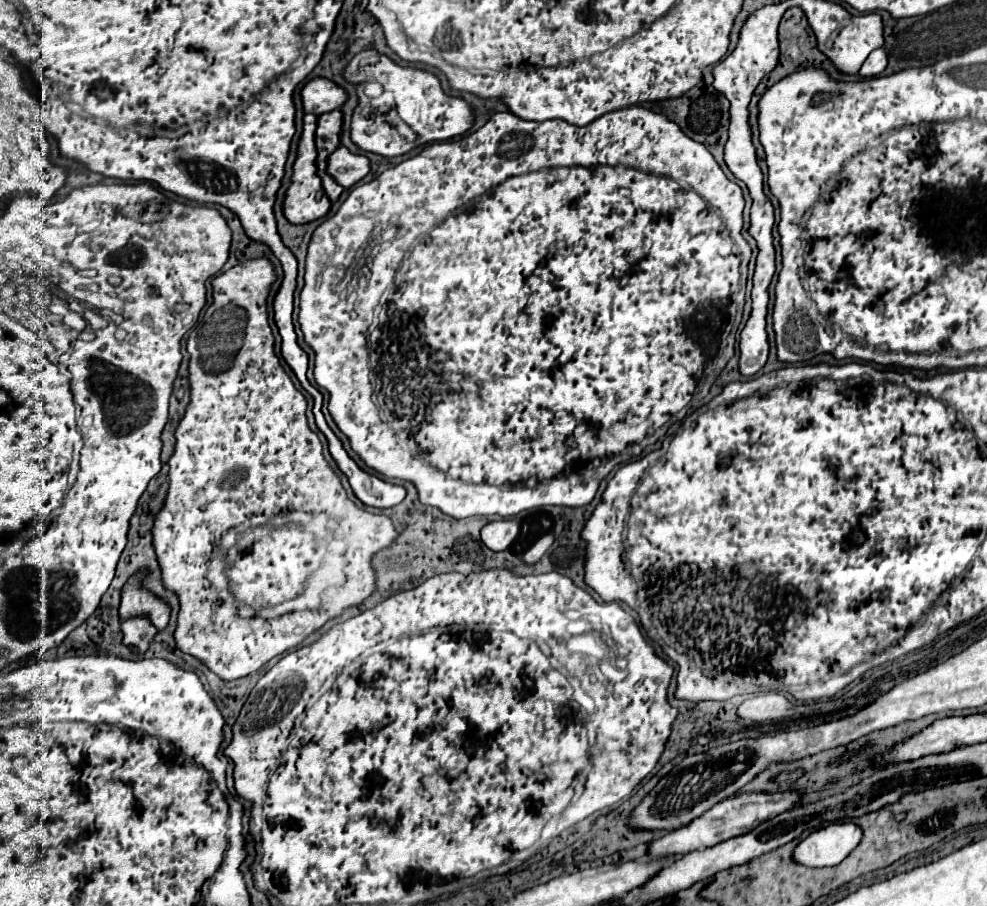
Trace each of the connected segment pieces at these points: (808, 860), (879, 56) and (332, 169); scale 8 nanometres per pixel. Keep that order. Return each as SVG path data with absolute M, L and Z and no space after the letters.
M852 823L828 825L808 835L794 851L794 859L806 867L838 865L862 839L860 827Z
M884 47L874 49L868 55L868 59L864 61L864 65L860 69L860 77L876 77L876 75L880 75L886 69L886 65L888 65L888 55L886 55Z
M338 147L332 157L328 157L328 175L342 187L352 187L370 171L370 163L364 155L350 153L346 147Z

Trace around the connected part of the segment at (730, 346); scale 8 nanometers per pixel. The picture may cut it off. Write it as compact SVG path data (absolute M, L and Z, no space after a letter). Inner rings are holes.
M634 105L634 107L628 107L628 109L618 109L618 111L612 111L612 113L606 113L606 115L604 115L604 117L598 117L598 119L596 119L596 121L592 121L592 123L588 123L588 125L584 125L584 127L576 127L576 125L570 125L570 123L566 123L566 121L562 121L562 119L552 119L552 121L544 121L544 123L536 123L536 121L526 121L526 119L520 119L520 117L516 117L516 115L514 115L514 113L510 113L510 111L504 111L504 113L494 113L494 115L492 115L492 117L490 117L490 121L488 121L488 123L486 123L486 125L484 125L484 127L482 127L482 129L478 129L478 131L474 131L474 133L472 133L472 135L468 135L468 137L464 137L464 139L460 139L460 141L444 141L444 143L432 143L432 145L428 145L428 147L424 147L424 149L422 149L422 151L420 151L420 155L414 155L414 157L410 157L410 159L406 159L406 161L402 161L402 163L400 163L400 165L396 165L396 167L390 167L390 169L386 169L386 171L384 171L384 173L382 173L382 175L378 175L378 177L376 177L376 179L374 179L374 181L370 181L370 183L364 183L364 185L358 185L358 187L356 187L356 189L352 189L352 193L350 193L350 195L348 195L348 199L346 199L346 201L344 201L344 203L342 203L342 207L340 207L340 209L338 209L338 211L336 211L336 213L334 213L334 215L332 215L332 217L326 217L326 219L324 219L324 221L322 221L322 223L320 223L320 225L318 225L318 227L316 227L316 231L314 231L314 235L312 235L312 241L310 241L310 247L308 247L308 257L306 257L306 275L304 275L304 289L302 289L302 293L300 293L300 315L298 315L298 321L300 321L300 327L302 327L302 331L304 331L304 340L305 340L305 342L306 342L306 343L308 343L308 345L310 345L310 347L312 347L312 349L314 349L314 351L316 351L316 367L314 367L314 377L316 377L316 383L318 383L318 385L320 385L320 387L324 387L324 389L326 389L326 391L328 391L328 393L330 393L330 403L328 403L328 411L330 411L330 415L332 415L332 419L334 419L334 421L336 421L336 425L338 425L338 429L340 429L340 431L342 431L342 433L344 433L344 435L346 435L346 437L348 437L348 439L350 439L350 447L352 447L352 449L354 449L354 453L356 453L356 455L358 455L358 457L360 457L360 459L362 459L362 461L364 461L364 463L366 463L366 465L368 465L368 467L372 467L372 469L376 469L376 471L378 471L378 473L382 473L382 475L386 475L386 477L392 477L392 479L402 479L402 481L412 481L412 483L414 483L414 485L416 485L416 489L418 489L418 495L420 495L420 503L424 503L424 505L432 505L432 507L436 507L436 509L440 509L440 511L442 511L442 513L446 513L446 515L450 515L450 517L454 517L454 519L464 519L464 517L474 517L474 515L498 515L498 516L500 516L500 517L502 517L502 518L508 518L508 517L512 517L512 516L514 516L514 515L516 515L516 513L520 513L520 512L521 512L521 511L524 511L524 510L528 510L528 509L540 509L540 508L541 508L541 507L542 507L542 506L543 506L543 505L559 505L559 506L564 506L564 507L572 507L572 508L578 508L578 507L584 507L584 505L588 505L588 503L590 503L590 501L592 501L592 499L594 499L594 495L596 495L596 491L598 491L598 487L600 487L600 483L602 483L602 479L606 479L606 477L608 477L608 473L610 473L610 471L612 471L612 469L614 469L614 467L616 467L616 465L622 465L622 463L628 463L628 461L632 461L632 459L636 459L636 457L640 457L640 455L642 455L642 451L640 451L640 445L644 445L644 437L652 437L652 433L656 433L656 429L664 429L664 425L666 425L666 423L670 423L670 421L672 421L672 423L674 423L674 421L676 421L676 415L678 415L678 413L680 413L680 411L682 411L682 409L686 409L686 407L688 407L688 405L690 405L690 403L692 403L692 401L694 401L694 399L696 399L696 391L698 391L698 387L700 387L700 397L704 397L704 391L708 391L708 389L710 389L710 385L712 385L712 383L714 383L714 381L716 381L716 377L718 377L718 375L720 375L720 373L722 373L722 369L724 369L724 367L726 367L726 363L728 363L728 361L730 361L730 359L732 359L732 357L734 357L734 337L732 337L732 339L728 339L728 337L730 337L730 333L732 333L732 329L734 329L734 335L736 335L736 329L738 329L738 325L740 325L740 321L742 321L742 307L744 307L744 304L745 304L745 292L746 292L746 282L747 282L747 278L748 278L748 264L749 264L749 261L750 261L750 258L751 258L751 255L752 255L752 251L751 251L751 248L750 248L750 246L749 246L749 244L748 244L748 243L746 243L746 240L745 240L745 239L744 239L744 238L743 238L743 236L742 236L742 234L741 234L741 231L742 231L742 226L743 226L743 211L744 211L744 206L745 206L745 201L744 201L744 197L742 197L742 189L740 189L740 187L738 187L738 185L736 185L736 183L732 183L732 181L728 181L728 179L726 179L726 175L724 175L724 171L722 171L722 169L720 169L720 165L718 165L718 163L716 163L716 161L714 161L714 157L712 157L712 155L710 155L710 153L708 153L708 149L706 149L706 147L704 147L704 145L702 145L702 143L696 143L696 141L692 141L692 139L690 139L690 137L686 137L686 135L684 135L684 133L680 133L680 127L678 127L678 125L676 125L676 123L672 123L672 121L670 121L670 119L666 119L666 117L662 117L662 115L658 115L658 113L654 113L654 111L650 111L650 109L644 109L644 107L636 107L636 105ZM380 314L385 314L385 319L386 319L386 335L384 335L384 329L382 329L382 345L380 345L380 349L382 349L382 357L380 357L380 361L378 361L378 359L372 359L372 369L368 369L368 358L369 358L369 357L368 357L368 349L366 349L366 341L367 341L367 347L368 347L368 337L369 337L369 335L370 335L370 333L371 333L371 332L372 332L372 330L373 330L373 329L375 329L375 328L377 328L377 327L379 327L379 326L380 326L380 327L381 327L381 326L382 326L382 322L383 322L383 318L382 318L382 317L381 317L381 315L380 315ZM370 371L372 371L372 383L374 383L374 387L376 387L376 389L378 389L378 391L376 391L376 397L384 397L384 401L388 401L388 405L384 405L384 406L383 406L383 405L382 405L382 404L380 404L380 403L379 403L379 402L378 402L378 399L376 399L376 397L374 397L374 401L372 401L372 383L370 383ZM484 485L490 485L490 487L492 487L492 489L490 489L490 491L484 491Z

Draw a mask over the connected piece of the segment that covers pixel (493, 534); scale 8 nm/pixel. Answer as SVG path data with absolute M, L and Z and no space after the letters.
M500 519L488 523L482 529L482 541L492 551L504 551L512 545L518 533L520 533L520 523L516 519Z

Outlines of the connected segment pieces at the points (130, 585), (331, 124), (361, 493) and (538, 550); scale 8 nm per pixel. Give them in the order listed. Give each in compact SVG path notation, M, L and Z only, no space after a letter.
M142 569L138 575L128 579L122 593L122 603L120 603L120 621L126 621L128 617L148 617L152 625L158 631L162 631L168 625L170 607L158 597L154 597L150 591L142 589L140 577L146 573L148 571Z
M338 109L318 117L318 127L314 135L318 161L326 163L326 157L330 155L330 151L340 145L340 127L342 127L342 113Z
M318 389L312 391L312 397L314 397L314 415L316 415L316 425L318 429L326 435L328 439L328 445L330 445L330 455L334 457L334 461L338 463L338 467L344 471L344 475L348 477L356 497L364 503L364 505L370 505L370 507L376 507L376 509L388 509L388 507L394 507L398 503L404 501L406 497L406 489L402 485L396 485L396 483L390 483L390 481L384 481L376 475L370 475L366 471L362 471L354 459L348 457L348 453L344 451L340 439L334 435L334 431L328 427L324 415L322 415L322 395Z
M548 533L548 535L544 535L542 539L538 539L526 553L524 553L524 561L526 563L536 563L544 553L546 553L546 549L552 545L552 541L554 541L554 537Z

